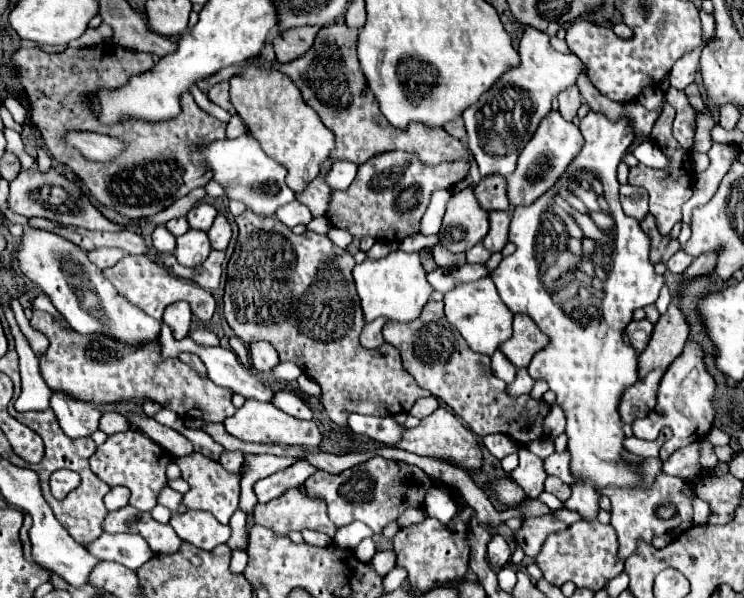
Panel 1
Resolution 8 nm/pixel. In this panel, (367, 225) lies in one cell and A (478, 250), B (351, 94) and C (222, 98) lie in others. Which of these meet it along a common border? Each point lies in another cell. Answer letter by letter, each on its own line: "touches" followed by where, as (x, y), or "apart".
A: apart
B: touches (416, 155)
C: apart

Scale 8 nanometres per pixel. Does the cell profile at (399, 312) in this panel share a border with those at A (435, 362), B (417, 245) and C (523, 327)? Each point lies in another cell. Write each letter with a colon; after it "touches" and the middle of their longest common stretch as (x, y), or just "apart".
A: touches (413, 319)
B: touches (408, 251)
C: apart

